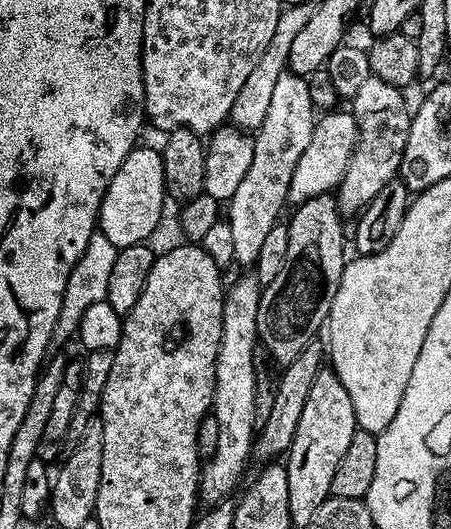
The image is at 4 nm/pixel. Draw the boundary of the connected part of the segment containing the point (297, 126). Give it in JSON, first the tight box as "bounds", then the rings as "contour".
{"bounds":[224,74,316,268],"contour":[[[282,74],[280,80],[276,80],[268,116],[264,116],[264,124],[260,124],[260,128],[253,135],[252,164],[224,210],[232,228],[234,260],[244,268],[253,267],[268,232],[272,232],[272,228],[279,225],[281,218],[278,217],[281,216],[282,209],[288,206],[292,172],[296,172],[300,155],[304,153],[304,148],[308,148],[308,140],[312,140],[315,121],[316,109],[307,79],[300,74]]]}

